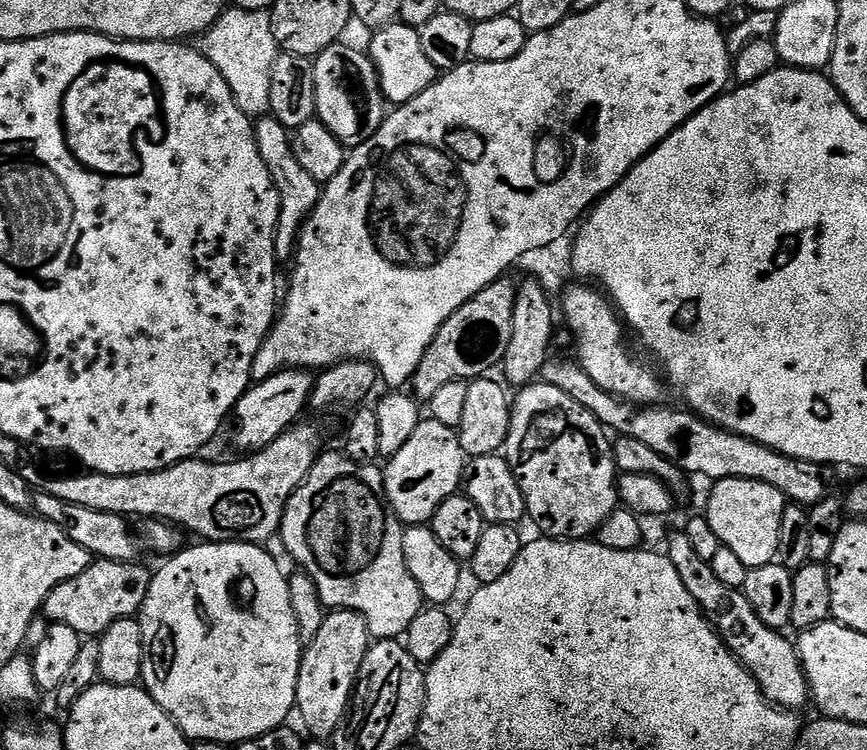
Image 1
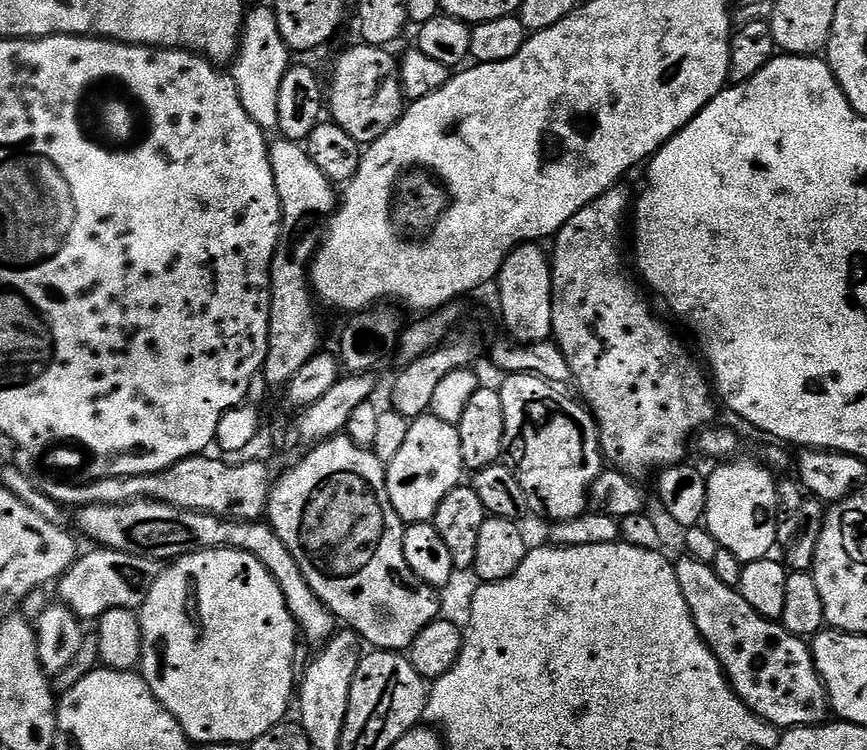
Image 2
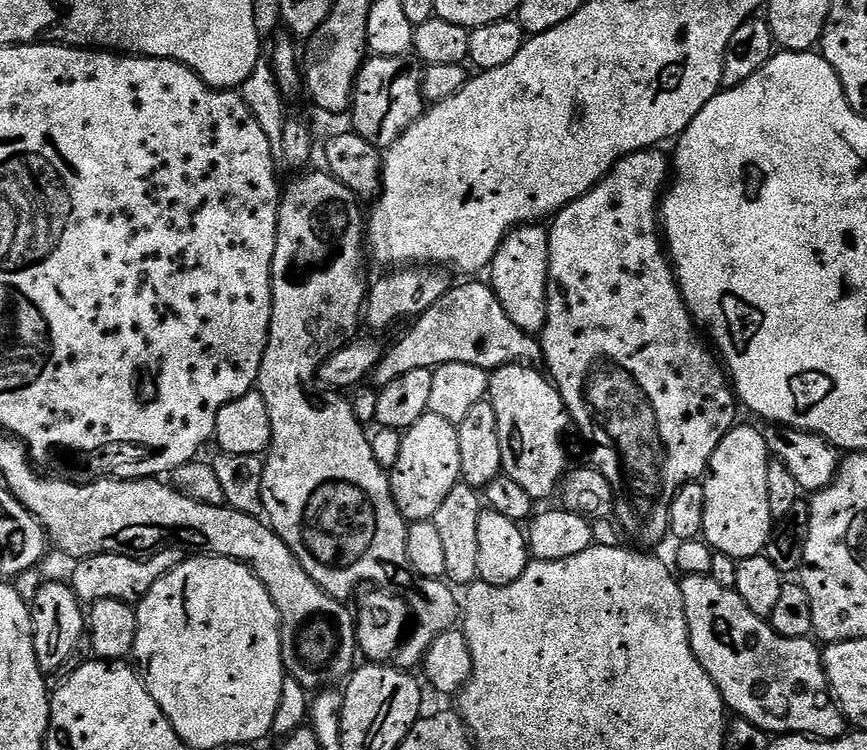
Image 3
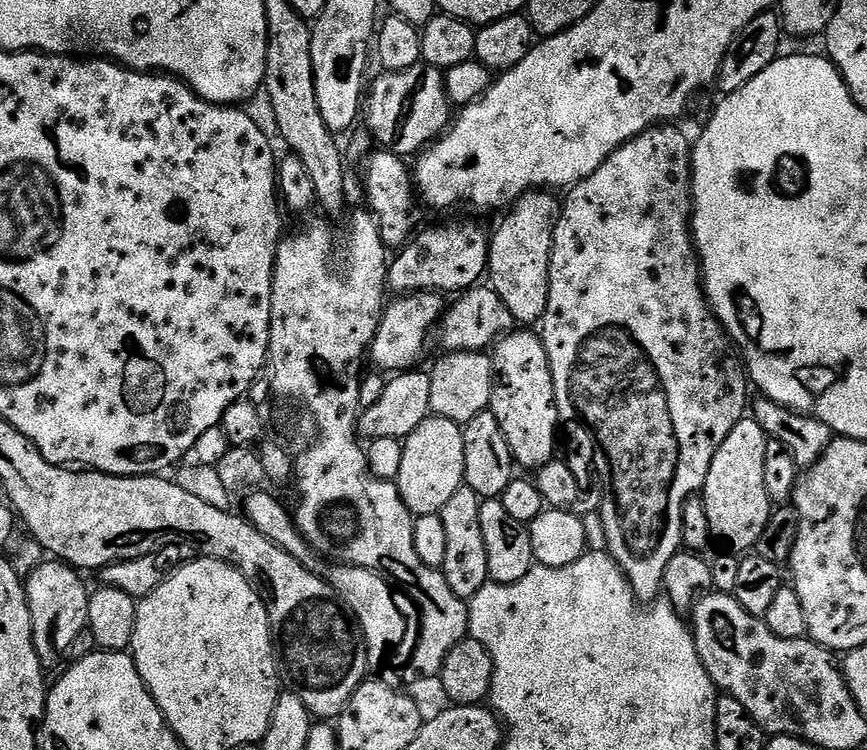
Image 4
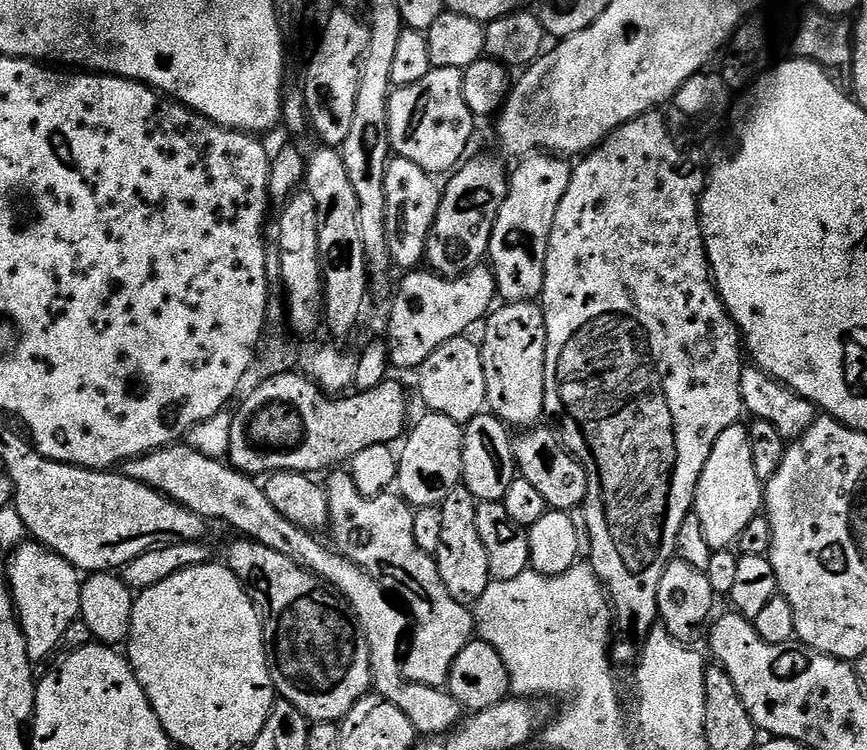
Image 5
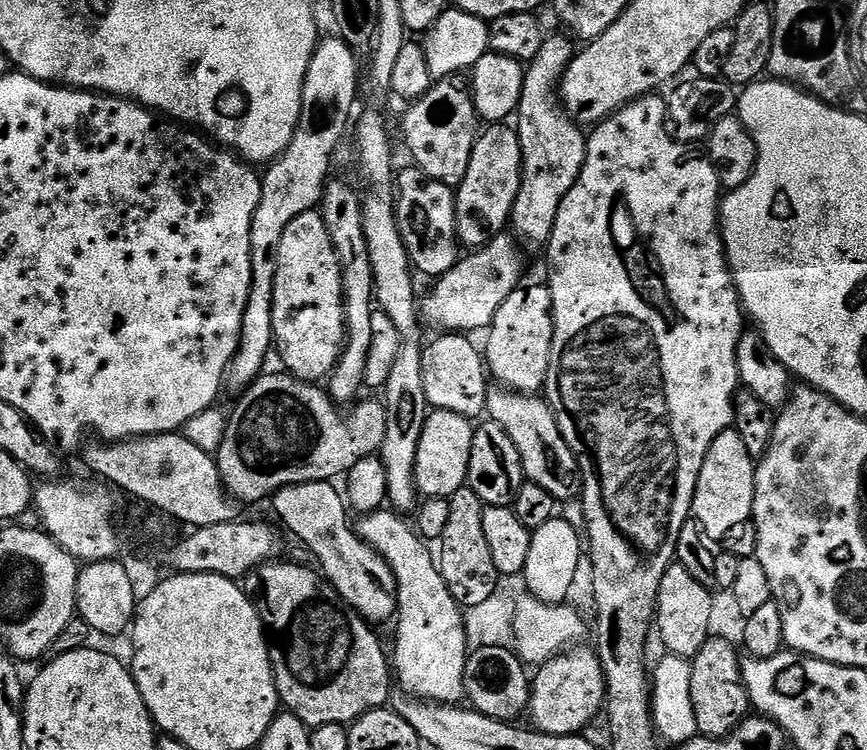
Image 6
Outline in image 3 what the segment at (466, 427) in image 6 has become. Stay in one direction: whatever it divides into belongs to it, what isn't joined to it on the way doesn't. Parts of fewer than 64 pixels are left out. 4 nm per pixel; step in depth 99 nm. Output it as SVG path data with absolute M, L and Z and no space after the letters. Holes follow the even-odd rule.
M428 412L414 426L407 429L402 435L402 450L398 450L398 462L390 470L392 482L392 496L405 520L415 522L417 520L432 520L436 515L438 506L454 490L454 486L461 483L460 475L460 451L458 450L458 427L446 422L446 418L438 418L438 414Z

